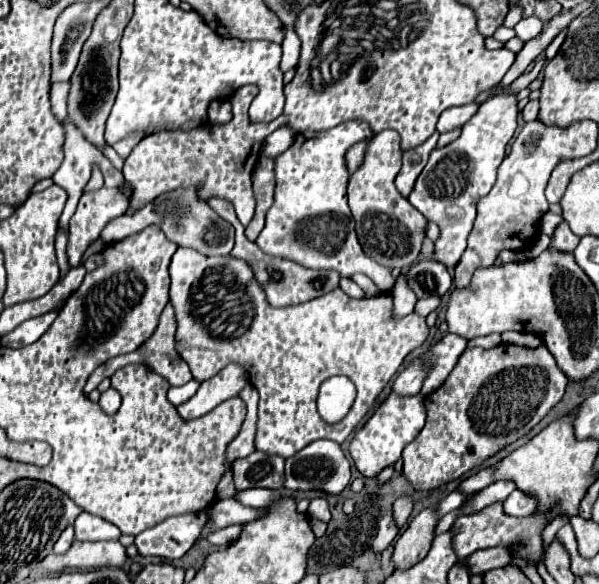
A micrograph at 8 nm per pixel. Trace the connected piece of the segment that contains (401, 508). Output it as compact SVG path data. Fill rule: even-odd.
M405 496L397 499L393 503L393 518L395 523L402 527L408 522L412 512L413 512L413 501Z

